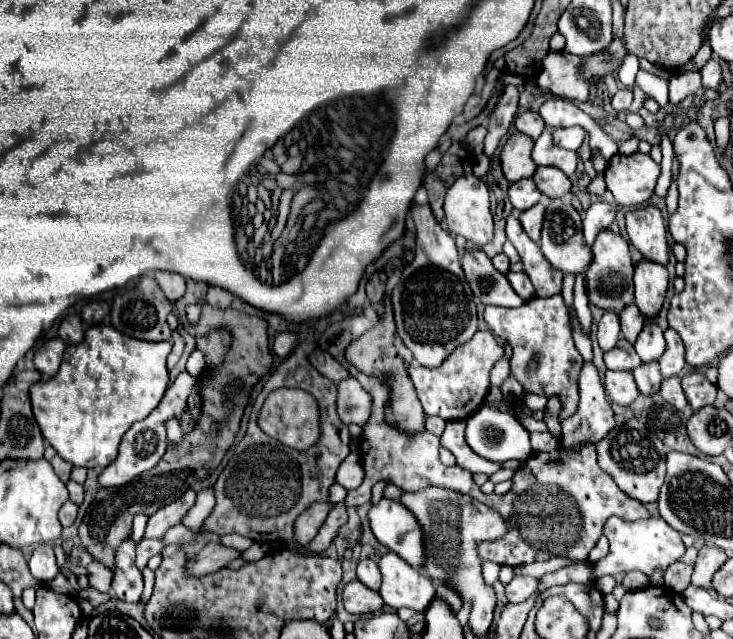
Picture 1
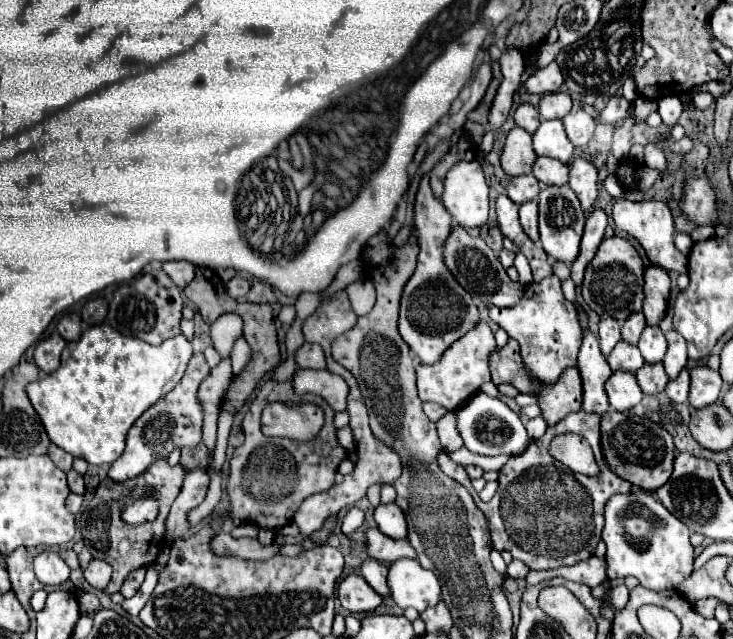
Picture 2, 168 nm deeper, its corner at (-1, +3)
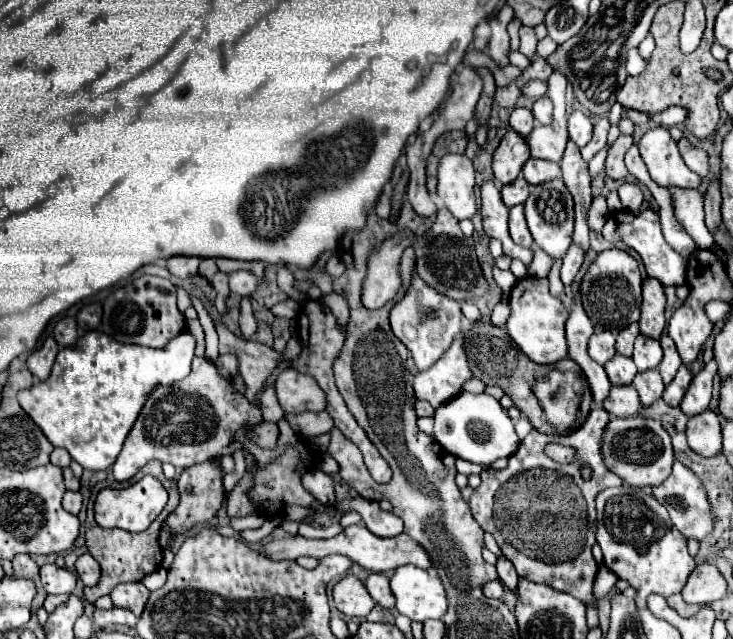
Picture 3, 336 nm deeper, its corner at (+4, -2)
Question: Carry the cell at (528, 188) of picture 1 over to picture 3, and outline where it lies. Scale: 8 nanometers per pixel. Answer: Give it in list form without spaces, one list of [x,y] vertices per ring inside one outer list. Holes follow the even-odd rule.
[[[520,175],[516,181],[504,185],[504,187],[502,187],[502,201],[504,201],[504,205],[506,205],[506,207],[514,207],[514,205],[518,205],[518,203],[524,203],[526,197],[528,197],[528,193],[530,193],[528,187],[530,187],[530,185],[526,183],[526,179],[524,179],[522,175]]]

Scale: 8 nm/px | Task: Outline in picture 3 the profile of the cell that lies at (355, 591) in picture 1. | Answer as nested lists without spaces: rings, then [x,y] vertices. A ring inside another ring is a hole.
[[[356,575],[342,577],[334,585],[332,595],[336,609],[348,617],[366,617],[374,607],[370,593],[366,591],[364,583]]]

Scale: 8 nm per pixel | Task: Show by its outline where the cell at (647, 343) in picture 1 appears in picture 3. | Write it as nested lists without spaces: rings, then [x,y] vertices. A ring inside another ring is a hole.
[[[638,335],[634,343],[634,355],[632,355],[638,371],[656,369],[656,365],[662,361],[662,347],[658,339],[650,339],[644,335]]]

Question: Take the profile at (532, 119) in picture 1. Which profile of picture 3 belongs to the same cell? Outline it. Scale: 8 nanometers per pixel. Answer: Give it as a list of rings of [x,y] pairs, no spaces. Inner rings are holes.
[[[518,107],[510,113],[510,127],[514,131],[518,131],[522,137],[528,137],[530,131],[534,129],[534,115],[530,109],[524,109],[524,107]]]

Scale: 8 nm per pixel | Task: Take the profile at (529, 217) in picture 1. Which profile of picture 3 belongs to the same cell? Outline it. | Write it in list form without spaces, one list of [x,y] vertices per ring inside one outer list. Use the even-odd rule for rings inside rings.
[[[522,205],[510,209],[510,235],[522,247],[532,247],[532,243],[534,243],[530,231],[528,231],[526,219],[524,219],[524,207]]]

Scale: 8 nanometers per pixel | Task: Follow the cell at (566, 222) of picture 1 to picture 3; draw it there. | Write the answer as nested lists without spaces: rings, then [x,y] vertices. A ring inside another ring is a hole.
[[[550,179],[546,183],[532,185],[530,199],[526,199],[526,203],[524,203],[524,211],[526,211],[528,229],[534,237],[534,241],[538,243],[538,247],[544,249],[554,259],[564,257],[564,253],[568,251],[568,247],[572,243],[574,203],[572,203],[572,195],[566,189],[566,185],[562,183],[562,179]]]

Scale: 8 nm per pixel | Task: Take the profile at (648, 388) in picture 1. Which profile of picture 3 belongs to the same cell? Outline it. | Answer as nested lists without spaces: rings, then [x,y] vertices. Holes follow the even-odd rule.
[[[656,369],[638,373],[636,379],[634,379],[634,387],[636,387],[636,391],[638,391],[640,401],[642,401],[644,407],[648,407],[656,399],[660,399],[662,391],[664,391],[664,383],[662,383],[662,379],[660,379],[660,375],[658,375]]]

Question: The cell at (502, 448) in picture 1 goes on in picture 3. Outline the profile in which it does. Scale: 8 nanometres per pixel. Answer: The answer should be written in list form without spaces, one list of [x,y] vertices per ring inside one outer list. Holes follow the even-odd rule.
[[[458,393],[448,403],[442,403],[434,413],[434,439],[454,457],[478,463],[482,467],[488,467],[500,457],[510,457],[518,449],[518,435],[514,431],[512,419],[508,413],[500,407],[500,403],[486,395],[474,395],[474,393]]]

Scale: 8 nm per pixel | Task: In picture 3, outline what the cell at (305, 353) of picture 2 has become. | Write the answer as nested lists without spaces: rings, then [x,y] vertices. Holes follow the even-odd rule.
[[[216,321],[216,331],[220,337],[220,355],[222,353],[236,353],[238,355],[240,375],[246,383],[244,397],[254,405],[258,403],[260,387],[264,387],[266,379],[276,369],[276,361],[282,361],[282,359],[294,361],[302,351],[302,343],[296,335],[288,341],[286,351],[282,355],[278,355],[274,349],[270,349],[262,343],[234,335],[222,321]]]

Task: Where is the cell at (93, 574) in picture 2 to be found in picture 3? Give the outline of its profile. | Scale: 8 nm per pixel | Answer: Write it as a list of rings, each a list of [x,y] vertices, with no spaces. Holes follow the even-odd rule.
[[[84,553],[78,557],[76,561],[76,573],[78,577],[84,581],[84,585],[92,587],[98,583],[100,579],[100,567],[98,567],[98,561],[94,561],[94,557],[90,553]]]

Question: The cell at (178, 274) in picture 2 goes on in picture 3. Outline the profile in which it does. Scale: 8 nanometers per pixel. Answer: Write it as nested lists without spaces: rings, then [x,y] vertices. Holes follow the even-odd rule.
[[[174,255],[168,259],[168,271],[178,277],[178,279],[188,279],[192,275],[198,273],[198,265],[200,265],[202,257],[186,257],[186,255]]]

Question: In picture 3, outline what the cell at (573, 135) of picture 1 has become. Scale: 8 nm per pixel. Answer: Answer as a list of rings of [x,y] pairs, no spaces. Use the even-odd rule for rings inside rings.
[[[572,111],[568,115],[568,133],[570,133],[570,139],[578,147],[584,147],[592,139],[592,121],[590,121],[590,117],[582,111]]]

